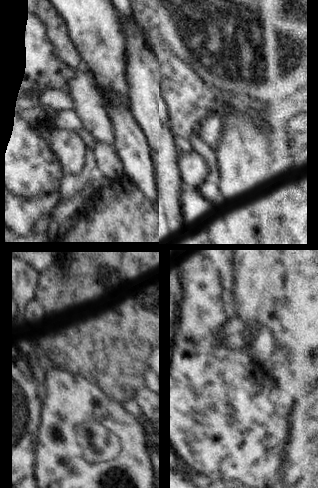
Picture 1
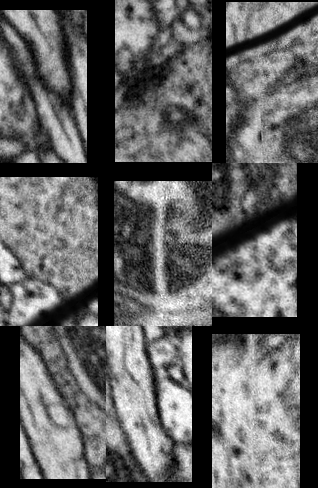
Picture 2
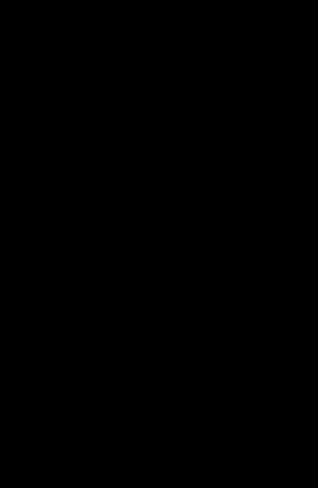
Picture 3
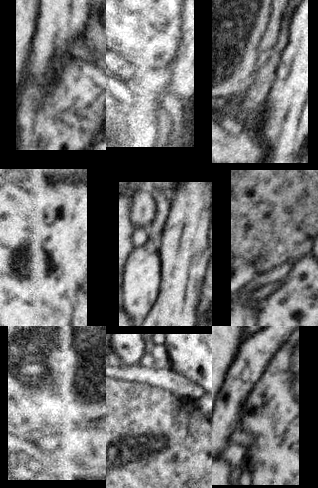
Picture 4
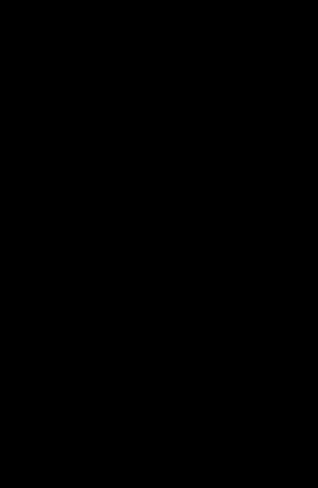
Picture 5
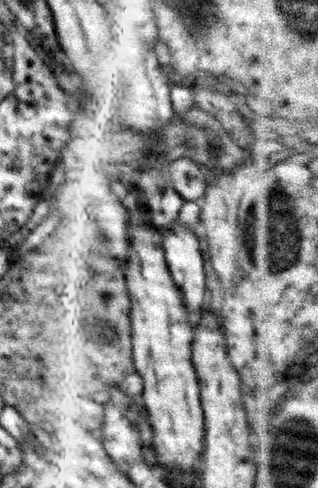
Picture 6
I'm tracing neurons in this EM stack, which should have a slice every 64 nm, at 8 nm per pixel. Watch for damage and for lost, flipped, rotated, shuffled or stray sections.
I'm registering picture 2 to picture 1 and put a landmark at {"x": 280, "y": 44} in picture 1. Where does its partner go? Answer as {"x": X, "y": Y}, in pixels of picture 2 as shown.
{"x": 169, "y": 259}

